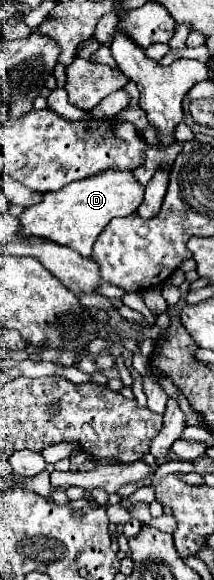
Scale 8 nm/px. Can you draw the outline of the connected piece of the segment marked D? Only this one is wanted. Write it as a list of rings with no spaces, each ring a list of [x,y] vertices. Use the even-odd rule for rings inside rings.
[[[106,170],[102,174],[78,180],[60,188],[58,192],[46,192],[42,200],[34,206],[28,206],[20,218],[20,234],[24,238],[44,238],[62,246],[78,250],[82,256],[92,254],[92,246],[104,226],[116,216],[132,214],[142,202],[144,188],[136,182],[132,172]]]

